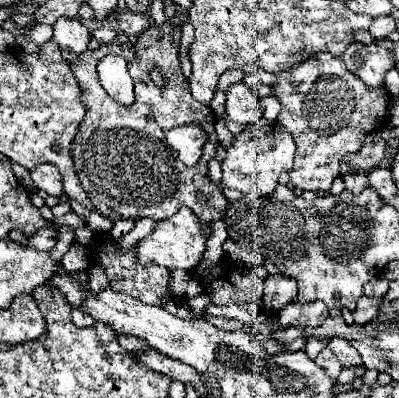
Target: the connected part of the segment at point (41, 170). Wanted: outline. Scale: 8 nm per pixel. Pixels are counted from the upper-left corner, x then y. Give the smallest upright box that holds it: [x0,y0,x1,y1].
[31,164,63,196]

